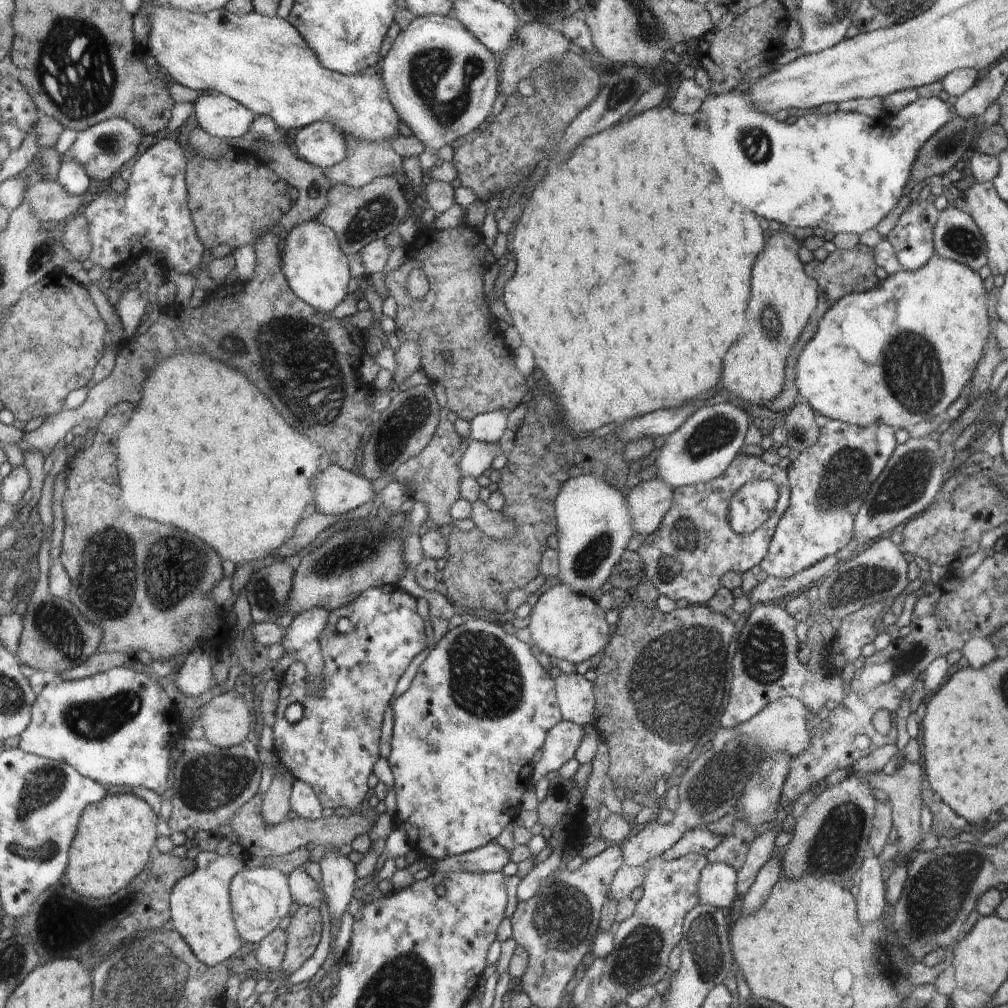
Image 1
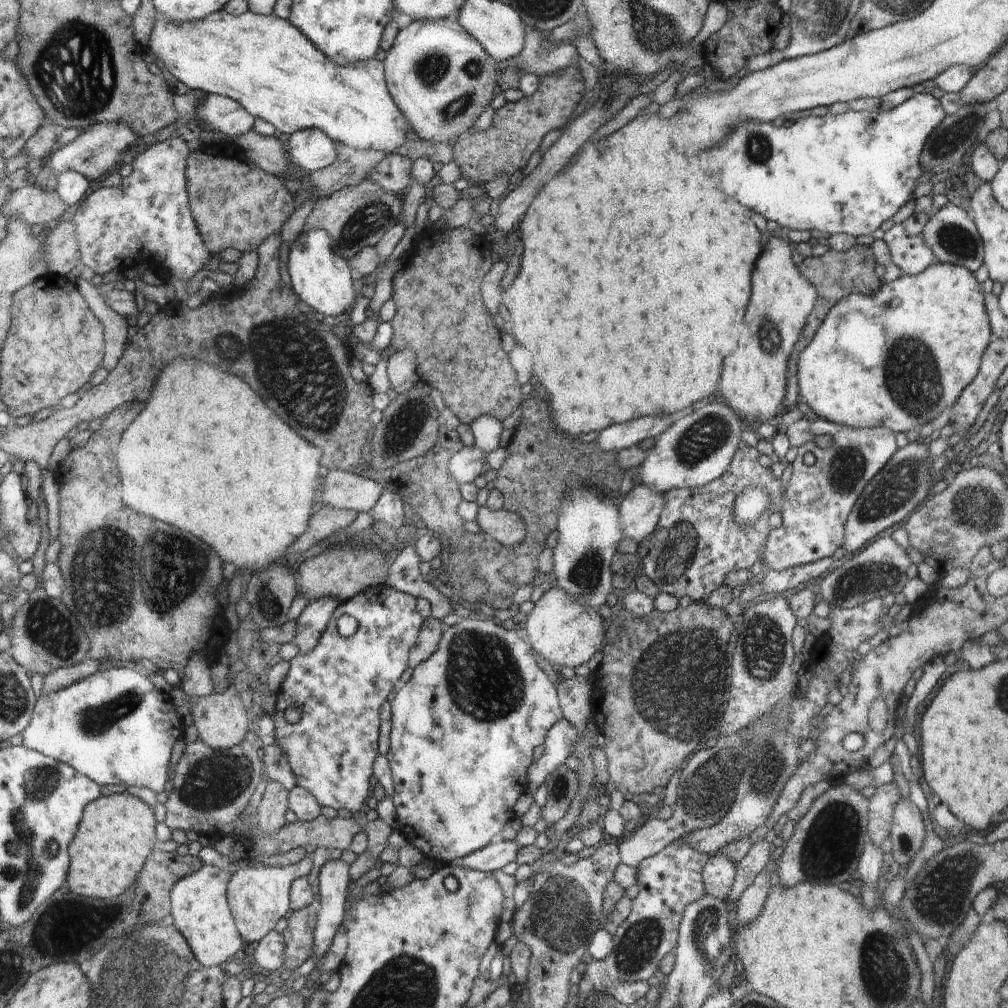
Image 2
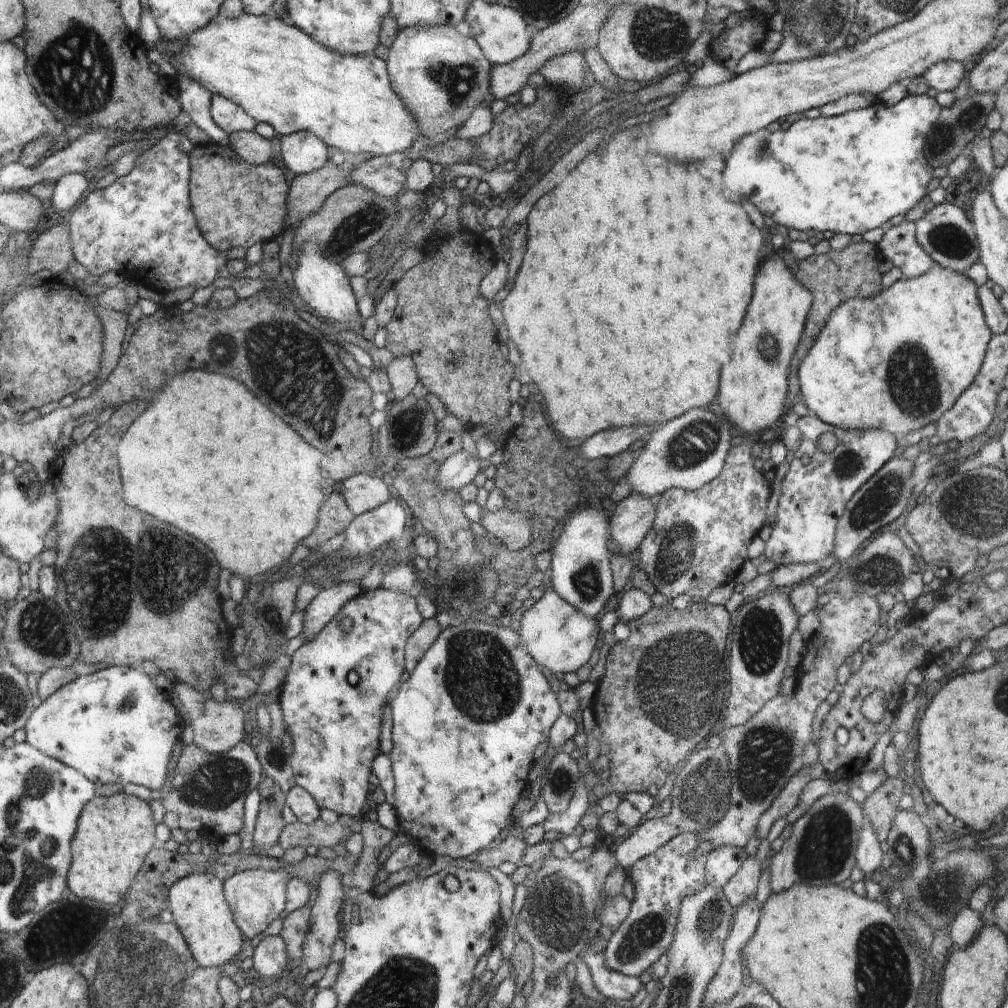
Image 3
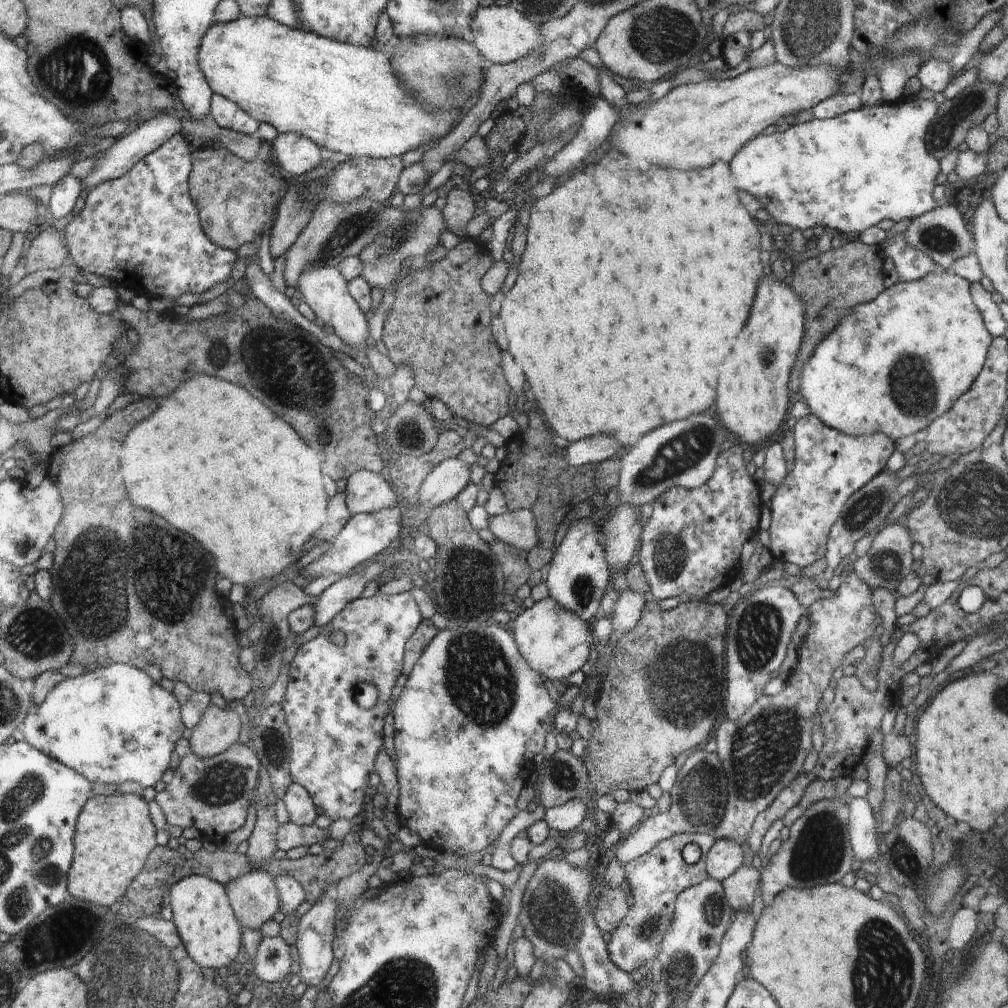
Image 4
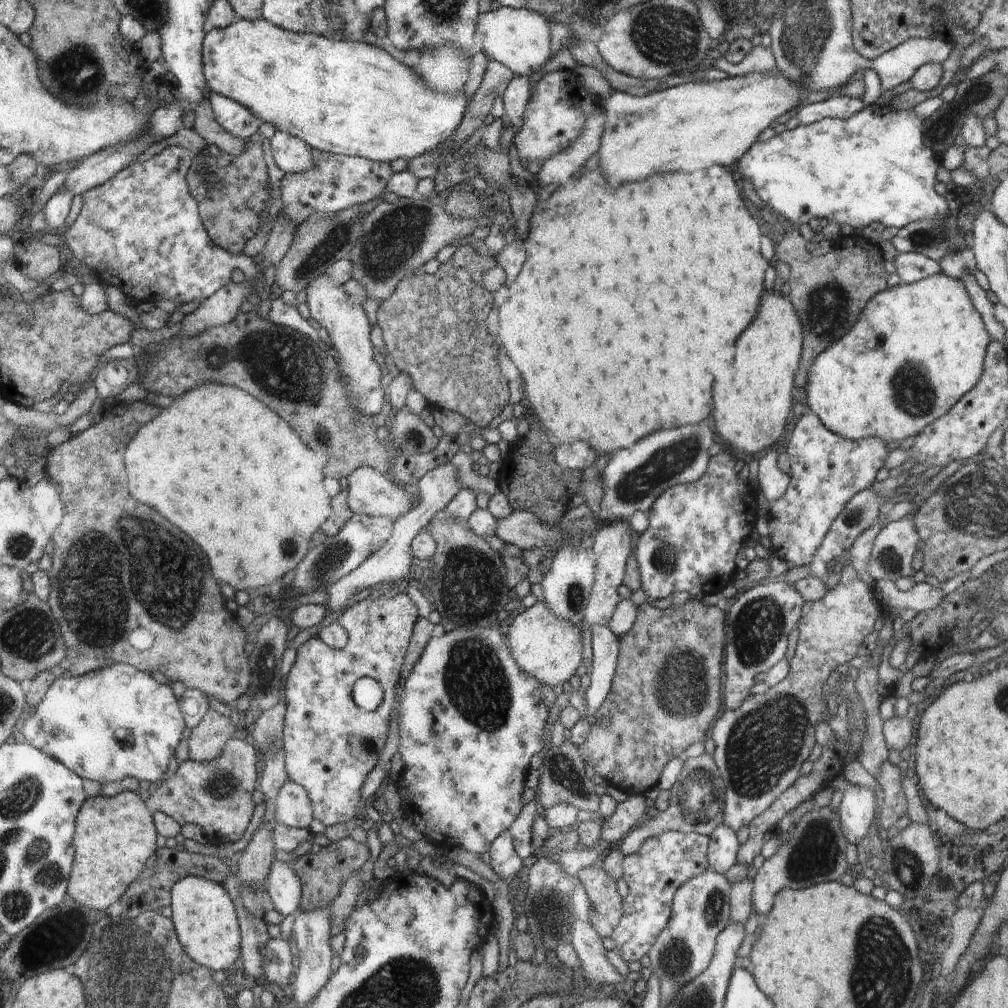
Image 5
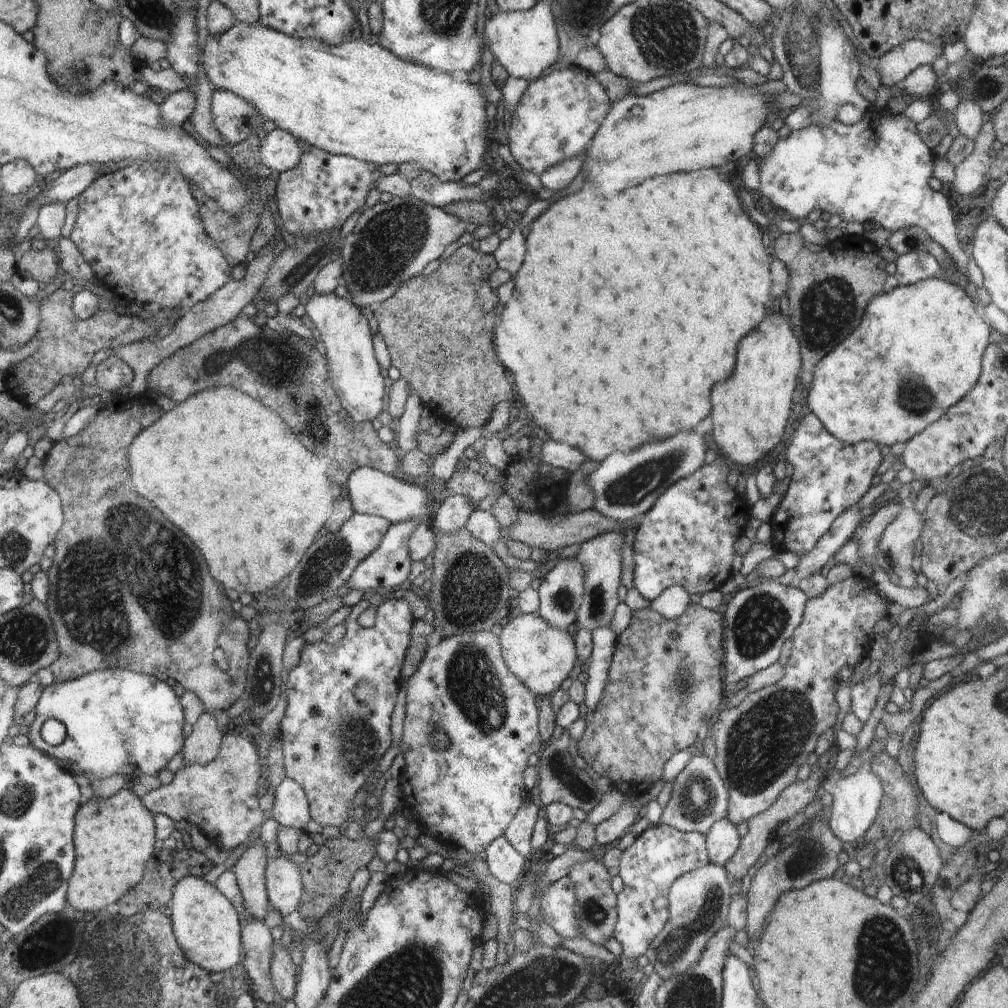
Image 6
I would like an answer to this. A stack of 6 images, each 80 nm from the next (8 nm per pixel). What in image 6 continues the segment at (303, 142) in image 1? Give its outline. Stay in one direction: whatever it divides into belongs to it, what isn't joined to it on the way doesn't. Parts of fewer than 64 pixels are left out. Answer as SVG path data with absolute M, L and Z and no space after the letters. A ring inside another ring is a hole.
M276 127L272 132L265 134L261 157L266 166L266 171L292 170L300 164L300 157L303 155L298 141L293 134Z

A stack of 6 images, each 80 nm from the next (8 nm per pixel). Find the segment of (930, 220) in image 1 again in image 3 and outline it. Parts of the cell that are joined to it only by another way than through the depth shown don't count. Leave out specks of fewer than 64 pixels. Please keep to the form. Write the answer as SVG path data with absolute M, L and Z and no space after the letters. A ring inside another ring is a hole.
M904 221L900 226L890 227L878 245L881 257L891 260L894 267L902 272L903 278L908 279L922 276L935 265L932 258L918 246L914 224Z

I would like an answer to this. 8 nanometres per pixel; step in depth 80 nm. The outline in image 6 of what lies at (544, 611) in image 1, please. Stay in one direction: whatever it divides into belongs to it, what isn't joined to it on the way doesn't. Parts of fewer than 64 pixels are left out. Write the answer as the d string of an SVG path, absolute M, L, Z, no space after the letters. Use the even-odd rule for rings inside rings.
M520 613L516 618L503 622L504 628L499 639L503 646L504 658L509 669L536 696L552 695L556 688L568 678L576 662L574 642L568 634L571 629L557 629L549 625L543 616L535 613Z

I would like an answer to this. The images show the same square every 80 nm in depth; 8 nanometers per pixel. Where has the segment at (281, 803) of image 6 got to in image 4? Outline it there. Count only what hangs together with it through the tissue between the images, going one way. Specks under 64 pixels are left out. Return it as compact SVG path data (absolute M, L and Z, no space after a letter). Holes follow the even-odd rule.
M292 782L283 796L290 821L299 825L312 825L320 814L308 791L299 784Z

